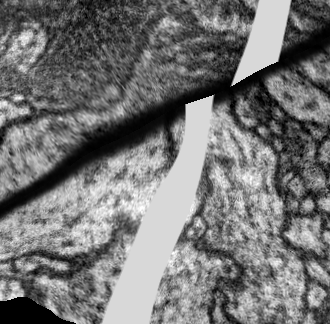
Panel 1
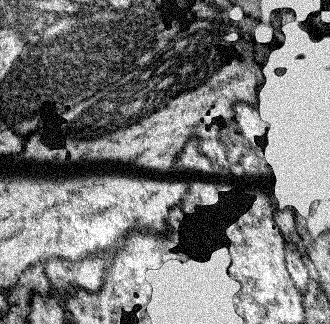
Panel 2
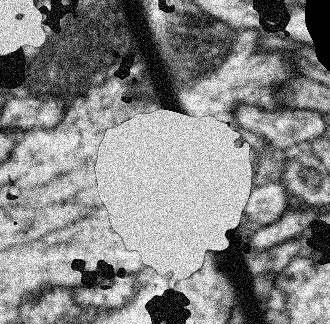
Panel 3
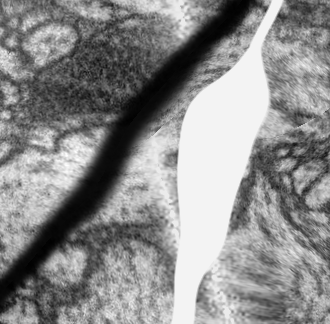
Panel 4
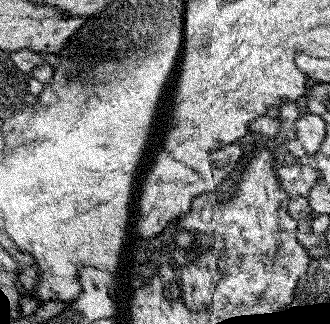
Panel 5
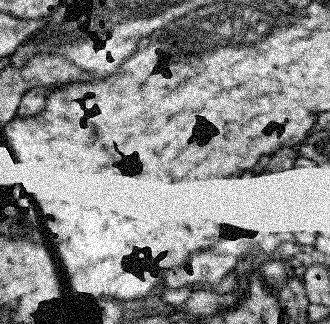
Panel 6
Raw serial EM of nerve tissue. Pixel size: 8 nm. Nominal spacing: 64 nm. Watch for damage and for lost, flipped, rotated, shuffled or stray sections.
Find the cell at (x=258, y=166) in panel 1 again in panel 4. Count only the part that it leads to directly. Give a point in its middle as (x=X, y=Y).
(x=286, y=267)

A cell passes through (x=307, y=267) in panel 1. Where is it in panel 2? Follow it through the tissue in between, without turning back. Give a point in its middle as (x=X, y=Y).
(x=285, y=217)

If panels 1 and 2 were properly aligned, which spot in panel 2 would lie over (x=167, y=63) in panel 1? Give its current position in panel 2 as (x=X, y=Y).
(x=139, y=77)

